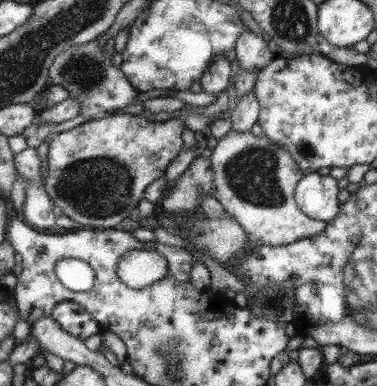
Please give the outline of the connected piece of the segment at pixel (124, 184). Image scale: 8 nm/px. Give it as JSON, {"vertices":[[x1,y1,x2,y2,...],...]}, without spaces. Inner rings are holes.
{"vertices":[[118,113,102,119,96,117,88,123,80,123,70,131,58,133,50,141,44,191,48,193,52,203,60,207,62,213,72,221,76,221,78,225,84,225,86,229,114,229,118,223,130,217,130,211,144,197,146,187,154,179,164,177,168,165,172,165,172,161,180,157,180,151,184,149,182,131,184,123,178,119,152,123,142,115,130,115,130,113]]}

